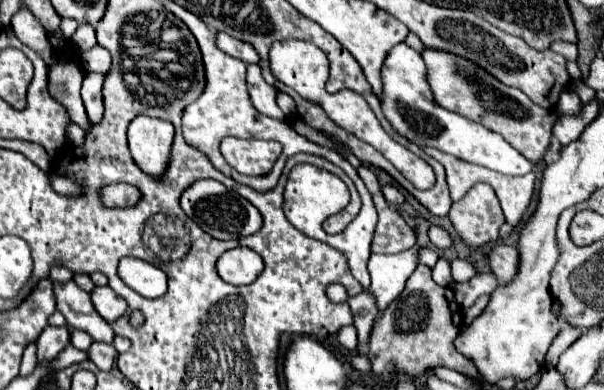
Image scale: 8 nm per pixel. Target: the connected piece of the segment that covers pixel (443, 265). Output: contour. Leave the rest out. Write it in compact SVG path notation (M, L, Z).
M440 259L438 263L436 263L436 267L432 269L432 277L434 277L434 281L438 283L438 285L444 285L444 287L450 287L454 281L452 281L452 275L450 275L450 263L448 261L444 261L444 259Z

